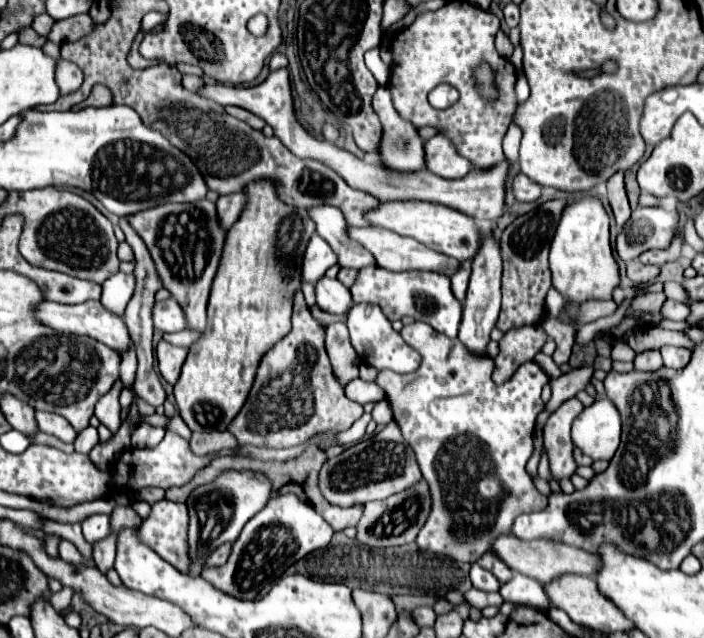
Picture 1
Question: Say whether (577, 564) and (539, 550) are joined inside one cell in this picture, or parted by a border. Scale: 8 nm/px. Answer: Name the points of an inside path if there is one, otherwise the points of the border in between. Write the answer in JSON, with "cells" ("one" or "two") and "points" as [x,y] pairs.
{"cells":"one","points":[[558,561]]}

